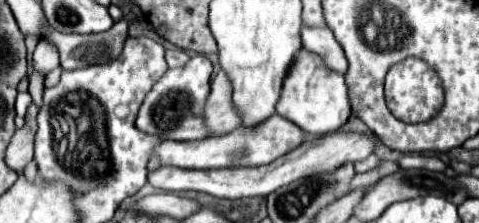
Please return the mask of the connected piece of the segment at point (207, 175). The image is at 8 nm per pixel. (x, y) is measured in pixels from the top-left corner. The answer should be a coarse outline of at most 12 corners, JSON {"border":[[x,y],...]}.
{"border":[[335,131],[253,169],[161,165],[163,191],[265,197],[375,153],[373,133]]}

